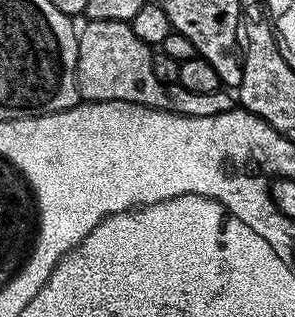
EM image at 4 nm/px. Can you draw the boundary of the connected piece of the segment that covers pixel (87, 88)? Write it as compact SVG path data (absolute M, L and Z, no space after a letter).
M87 20L78 29L79 49L75 82L80 97L87 102L129 102L146 108L156 108L162 112L172 112L182 116L209 118L213 114L225 114L236 107L237 100L230 91L220 90L213 93L191 93L177 84L160 82L153 74L152 45L141 42L133 34L126 20Z

